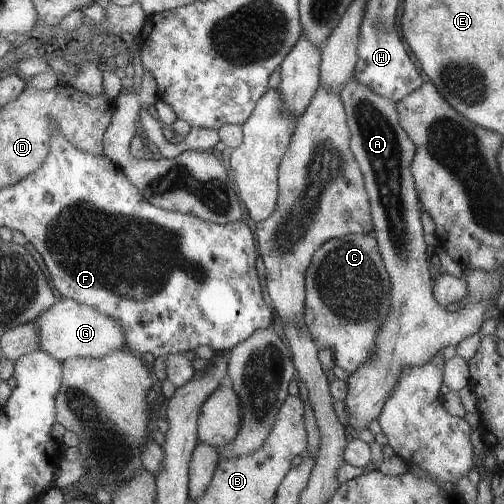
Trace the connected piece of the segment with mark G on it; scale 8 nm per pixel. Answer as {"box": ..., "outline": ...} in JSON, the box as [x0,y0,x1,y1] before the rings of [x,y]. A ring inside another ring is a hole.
{"box":[33,297,126,362],"outline":[[[65,297],[48,306],[33,322],[38,328],[39,349],[59,362],[67,357],[99,359],[111,351],[126,348],[122,326],[117,320]]]}

